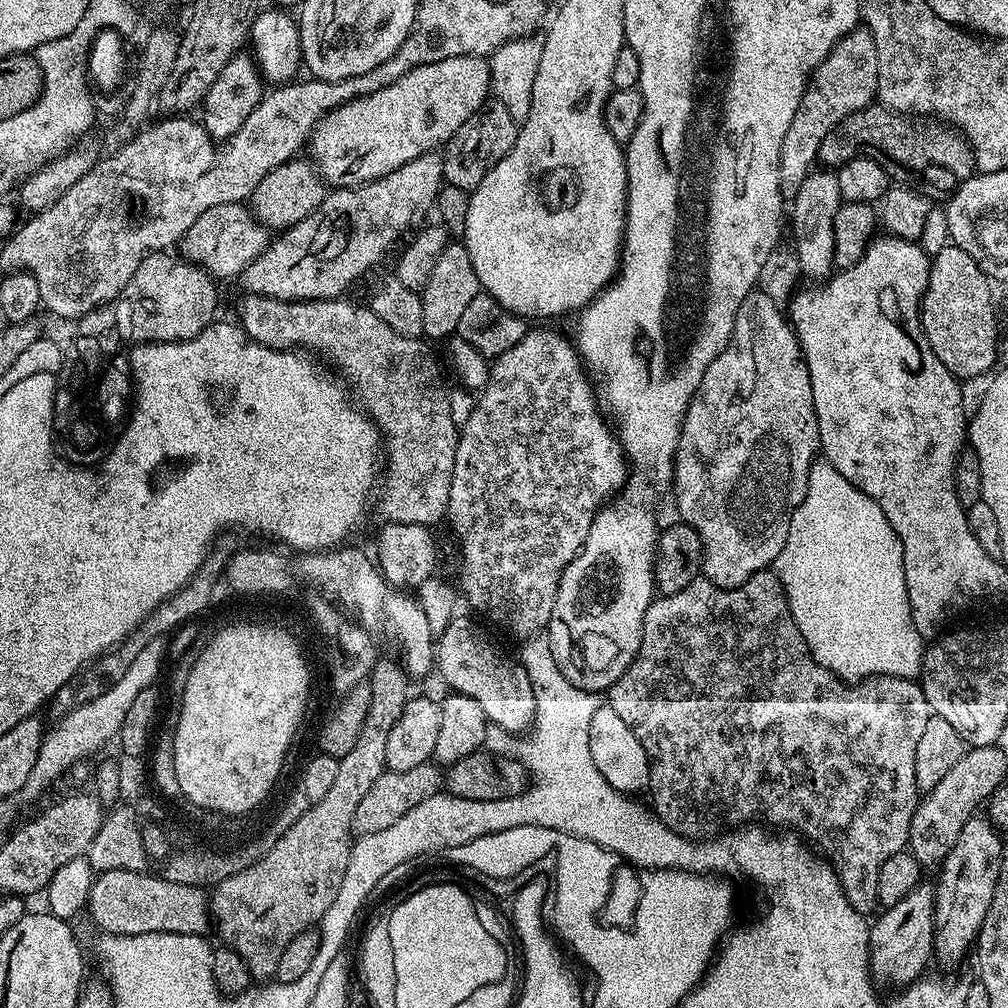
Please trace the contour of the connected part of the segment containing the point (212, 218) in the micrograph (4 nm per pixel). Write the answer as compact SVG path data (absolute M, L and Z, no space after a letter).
M223 204L210 206L190 230L180 239L178 245L179 255L200 268L205 268L217 281L223 282L239 277L240 273L265 252L270 243L269 229L265 228L255 216L251 207L239 204Z

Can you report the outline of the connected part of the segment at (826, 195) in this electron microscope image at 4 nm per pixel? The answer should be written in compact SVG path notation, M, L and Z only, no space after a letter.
M813 170L808 173L808 176L802 182L802 186L798 186L796 191L796 196L790 201L790 220L792 216L792 240L796 243L796 248L794 247L794 255L798 266L800 267L800 276L806 278L809 276L809 281L812 282L824 282L833 275L834 272L834 214L838 214L840 205L842 203L840 198L840 191L838 190L838 178L836 177L836 172L832 170L820 170L824 172L819 172L819 170Z

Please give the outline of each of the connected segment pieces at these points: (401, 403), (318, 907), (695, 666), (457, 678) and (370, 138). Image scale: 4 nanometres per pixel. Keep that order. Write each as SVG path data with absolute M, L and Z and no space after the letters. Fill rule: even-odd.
M269 296L243 297L239 323L244 333L259 344L271 348L321 352L334 367L356 387L359 403L380 429L382 452L388 455L388 469L384 472L384 493L380 496L380 512L390 524L422 524L433 526L448 514L448 499L454 474L454 454L458 426L450 414L449 389L444 388L440 368L423 339L395 333L379 320L371 307L355 304L349 298L334 300L275 300Z
M377 659L366 683L370 686L370 706L362 721L362 730L350 754L339 757L338 775L332 787L286 830L260 860L238 874L215 885L210 892L210 920L223 943L239 954L256 978L272 978L288 947L307 928L315 929L330 910L342 878L354 833L354 810L370 791L370 786L386 770L386 741L410 699L410 677L395 659ZM264 976L264 977L260 977Z
M765 570L754 574L737 588L720 588L708 580L698 578L674 594L657 595L646 610L638 654L622 678L618 678L618 682L614 682L608 689L606 704L625 720L630 730L634 730L634 738L642 742L642 750L646 750L646 758L650 762L650 792L653 792L650 804L660 821L670 826L670 830L682 834L688 840L699 842L715 838L725 830L739 829L755 821L752 819L764 812L770 823L784 828L780 830L795 830L805 841L819 849L823 859L836 871L850 906L854 906L858 914L868 918L877 911L880 904L878 874L882 870L882 862L905 851L910 822L916 813L916 805L922 799L921 790L914 778L914 757L930 715L926 694L915 679L907 676L868 676L859 682L845 682L826 670L826 666L816 663L798 630L784 587L775 571Z
M453 616L446 630L435 637L435 671L440 671L441 678L449 684L452 692L461 692L466 698L474 698L474 702L486 710L489 725L513 734L527 733L536 719L536 703L524 665L519 659L512 657L511 660L506 653L499 652L495 642L475 624L477 621L468 616Z
M483 56L442 58L437 64L418 66L398 82L324 115L306 145L307 155L325 185L354 188L447 145L462 122L486 103L491 91L492 65Z

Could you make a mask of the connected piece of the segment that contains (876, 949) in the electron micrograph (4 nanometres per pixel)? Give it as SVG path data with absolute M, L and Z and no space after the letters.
M921 882L914 890L910 890L910 894L906 894L906 898L887 905L883 911L871 921L868 930L868 971L877 985L893 984L893 989L899 990L921 979L925 975L924 967L927 966L928 959L930 961L933 959L936 943L936 931L934 930L935 887L931 883Z

